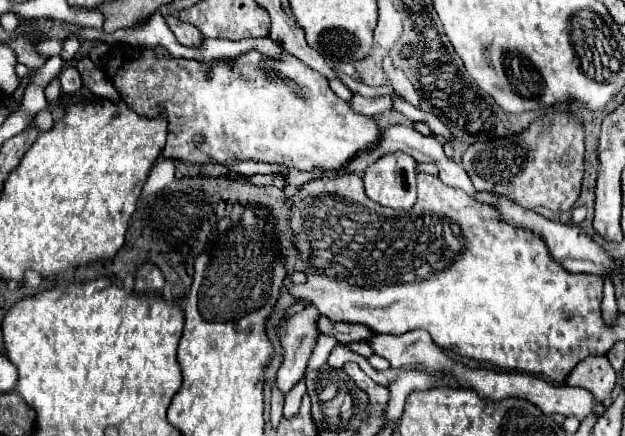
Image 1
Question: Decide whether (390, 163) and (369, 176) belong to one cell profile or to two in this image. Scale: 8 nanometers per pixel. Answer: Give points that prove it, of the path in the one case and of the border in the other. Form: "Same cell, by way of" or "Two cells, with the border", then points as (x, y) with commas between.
Same cell, by way of (379, 166)

